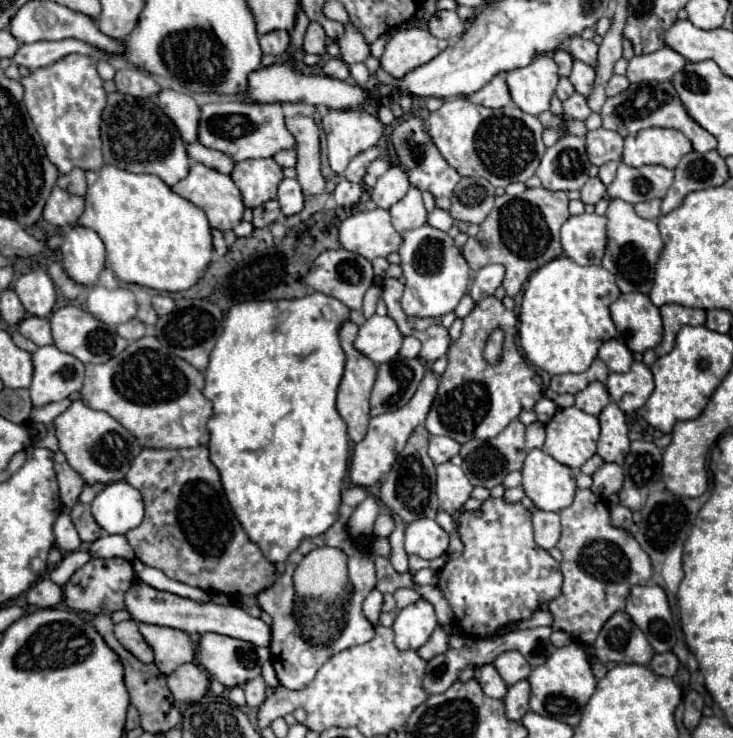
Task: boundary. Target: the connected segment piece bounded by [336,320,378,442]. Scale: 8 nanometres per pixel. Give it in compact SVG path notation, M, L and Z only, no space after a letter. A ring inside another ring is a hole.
M344 322L342 328L340 328L340 344L342 344L342 350L346 354L346 370L344 370L344 376L342 376L342 382L338 386L338 398L336 398L336 410L338 414L342 416L342 420L346 422L348 426L348 436L354 440L354 442L360 442L364 436L366 436L366 428L368 428L368 420L370 420L370 406L368 406L368 398L370 398L370 392L372 392L372 386L374 386L374 380L376 380L376 364L362 356L356 348L354 348L354 338L358 334L358 326L354 322Z

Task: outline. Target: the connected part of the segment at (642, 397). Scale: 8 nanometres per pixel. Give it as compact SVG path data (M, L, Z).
M634 362L624 374L610 374L606 382L606 390L610 398L622 408L622 412L636 412L646 404L650 392L654 392L654 380L648 366L642 362Z

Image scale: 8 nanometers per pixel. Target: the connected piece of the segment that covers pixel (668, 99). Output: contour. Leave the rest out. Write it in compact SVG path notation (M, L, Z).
M644 82L644 84L630 84L624 92L606 98L602 110L602 126L608 130L618 132L622 138L636 134L644 128L660 126L660 128L676 128L688 136L696 152L710 152L716 148L716 140L710 132L706 132L700 124L696 124L686 110L682 108L682 102L678 100L678 94L674 92L674 86L670 82Z

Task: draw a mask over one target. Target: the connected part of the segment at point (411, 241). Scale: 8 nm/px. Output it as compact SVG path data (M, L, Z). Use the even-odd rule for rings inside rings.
M428 224L408 230L402 234L398 254L406 278L406 290L402 294L400 304L408 316L440 318L452 312L458 306L460 298L468 292L470 268L462 252L454 246L454 240L446 232L432 228Z

